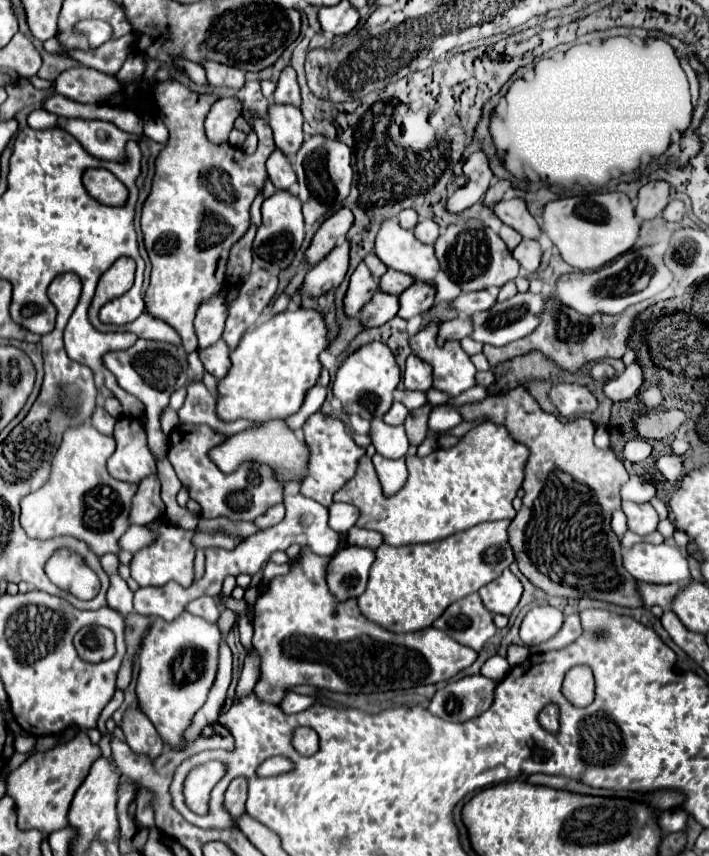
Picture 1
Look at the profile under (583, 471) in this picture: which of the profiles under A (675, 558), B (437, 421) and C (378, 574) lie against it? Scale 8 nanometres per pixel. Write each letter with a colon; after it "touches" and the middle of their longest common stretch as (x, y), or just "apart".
A: touches (627, 569)
B: touches (459, 413)
C: touches (508, 540)

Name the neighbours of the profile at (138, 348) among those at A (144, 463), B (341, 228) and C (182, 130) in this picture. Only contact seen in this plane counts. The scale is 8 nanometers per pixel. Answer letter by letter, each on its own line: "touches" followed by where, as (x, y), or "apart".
A: touches (148, 448)
B: apart
C: touches (166, 341)

